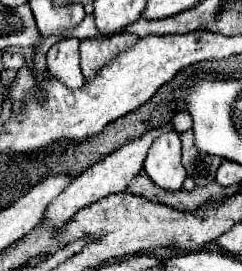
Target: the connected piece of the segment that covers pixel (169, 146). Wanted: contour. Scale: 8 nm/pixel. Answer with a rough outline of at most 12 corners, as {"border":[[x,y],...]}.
{"border":[[176,130],[154,140],[146,174],[164,190],[180,190],[186,170]]}

